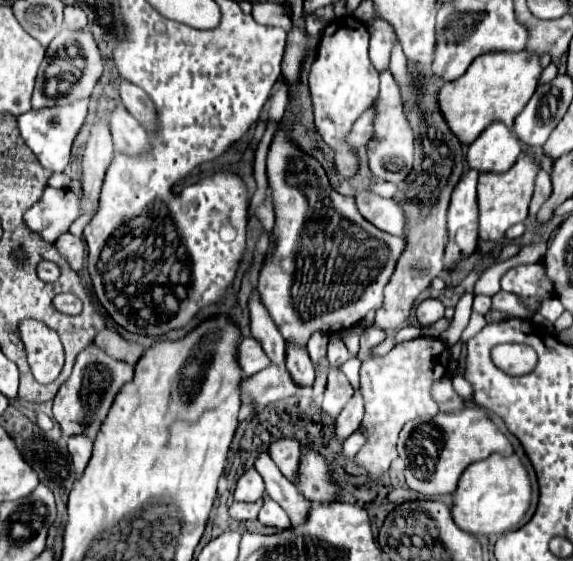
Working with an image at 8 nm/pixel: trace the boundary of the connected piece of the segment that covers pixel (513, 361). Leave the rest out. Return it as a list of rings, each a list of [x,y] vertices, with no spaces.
[[[498,344],[492,348],[492,362],[508,374],[526,374],[534,368],[534,352],[528,346]]]

